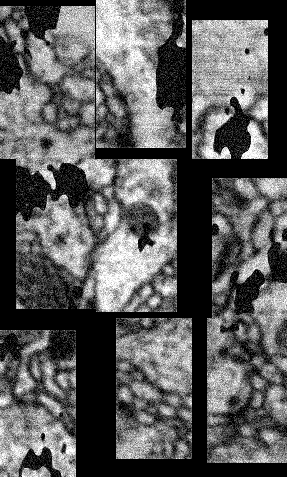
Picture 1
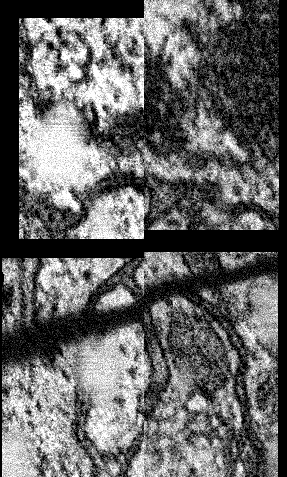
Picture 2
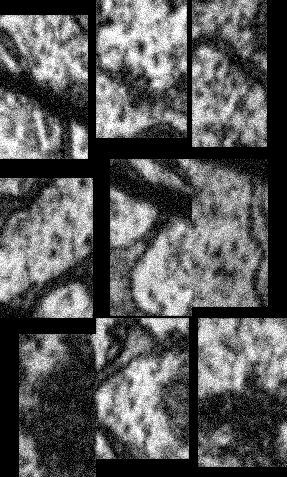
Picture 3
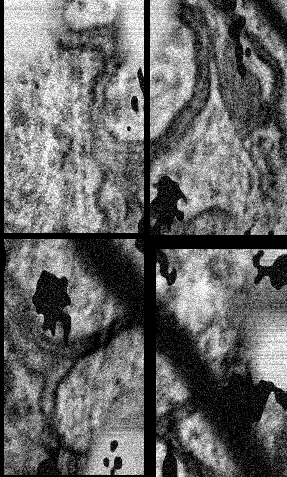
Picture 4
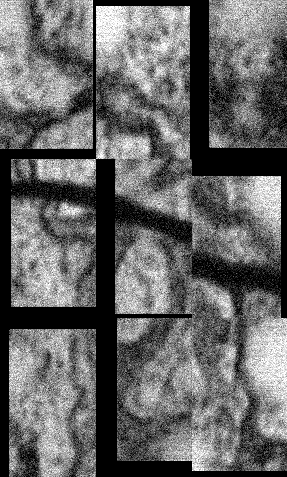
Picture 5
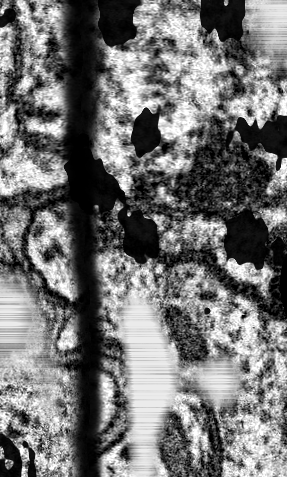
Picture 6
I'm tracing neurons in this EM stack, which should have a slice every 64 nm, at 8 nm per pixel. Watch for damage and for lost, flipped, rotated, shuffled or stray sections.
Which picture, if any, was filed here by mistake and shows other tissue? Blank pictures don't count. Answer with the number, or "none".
1

